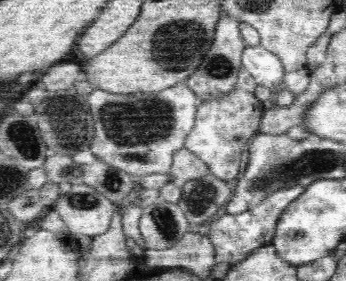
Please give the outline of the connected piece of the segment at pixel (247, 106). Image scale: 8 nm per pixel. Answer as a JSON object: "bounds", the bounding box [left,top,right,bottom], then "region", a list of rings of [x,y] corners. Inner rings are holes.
{"bounds":[185,69,265,181],"region":[[[244,69],[239,71],[236,87],[224,97],[201,101],[197,107],[197,117],[192,131],[185,139],[185,148],[204,162],[212,175],[230,181],[240,175],[242,152],[246,150],[248,139],[259,133],[260,121],[265,107],[256,98],[255,79]]]}

